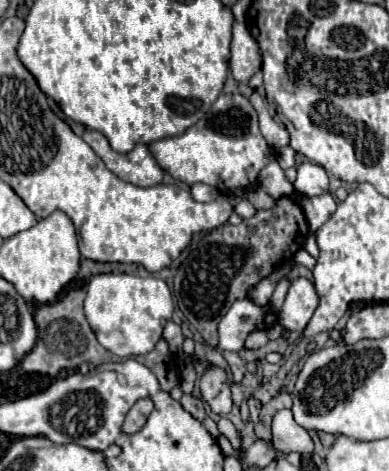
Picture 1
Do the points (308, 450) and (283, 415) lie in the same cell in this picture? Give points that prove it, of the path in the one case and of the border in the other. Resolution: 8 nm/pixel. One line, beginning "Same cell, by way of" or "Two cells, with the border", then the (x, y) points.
Same cell, by way of (287, 436)

